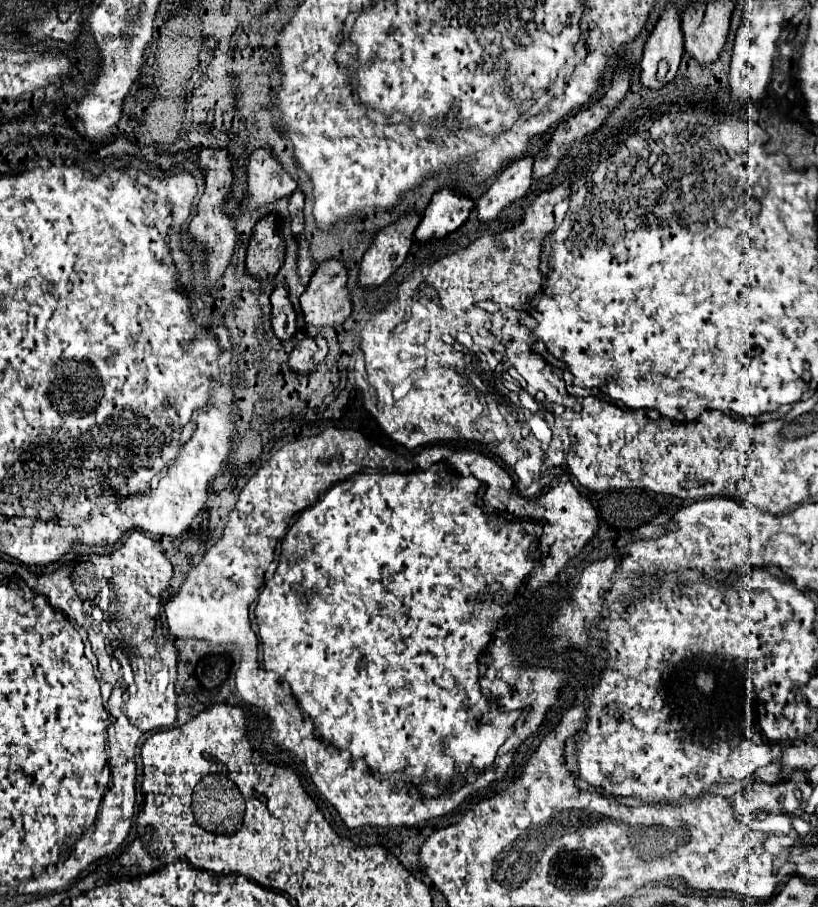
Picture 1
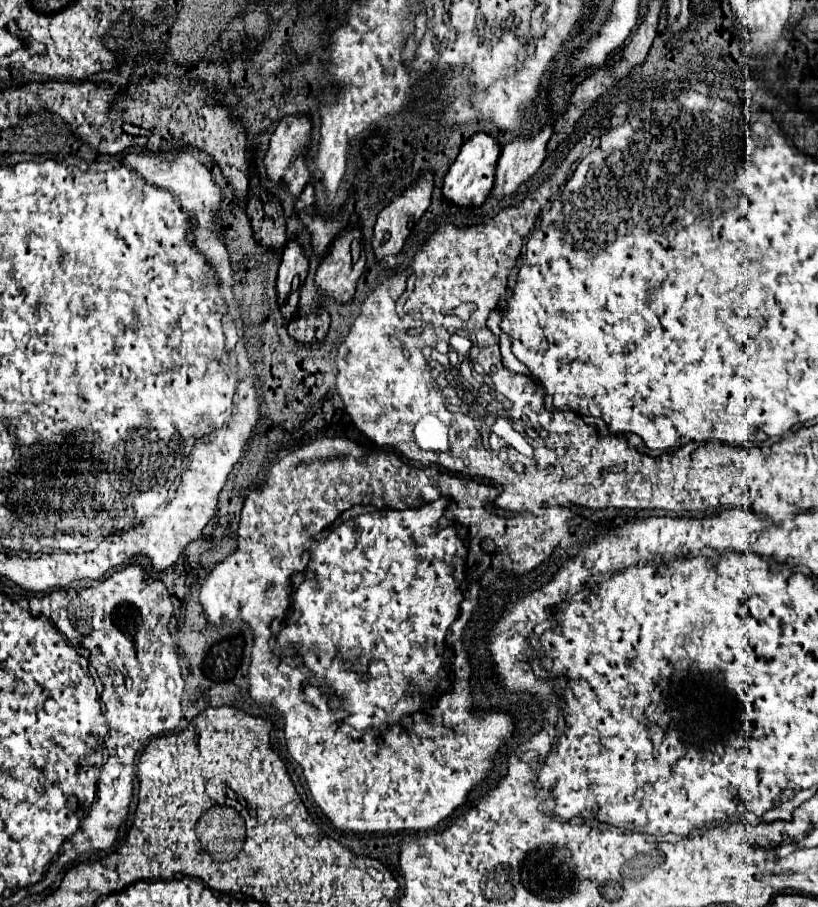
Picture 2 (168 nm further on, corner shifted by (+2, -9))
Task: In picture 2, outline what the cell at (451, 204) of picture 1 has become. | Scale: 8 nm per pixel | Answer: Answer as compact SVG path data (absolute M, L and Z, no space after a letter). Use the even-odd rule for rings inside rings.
M485 132L473 134L461 146L461 152L459 152L455 164L449 168L449 172L445 176L445 186L443 186L445 198L459 206L481 206L493 188L495 166L497 166L499 154L501 154L501 146L497 144L497 140L493 136L489 136Z

